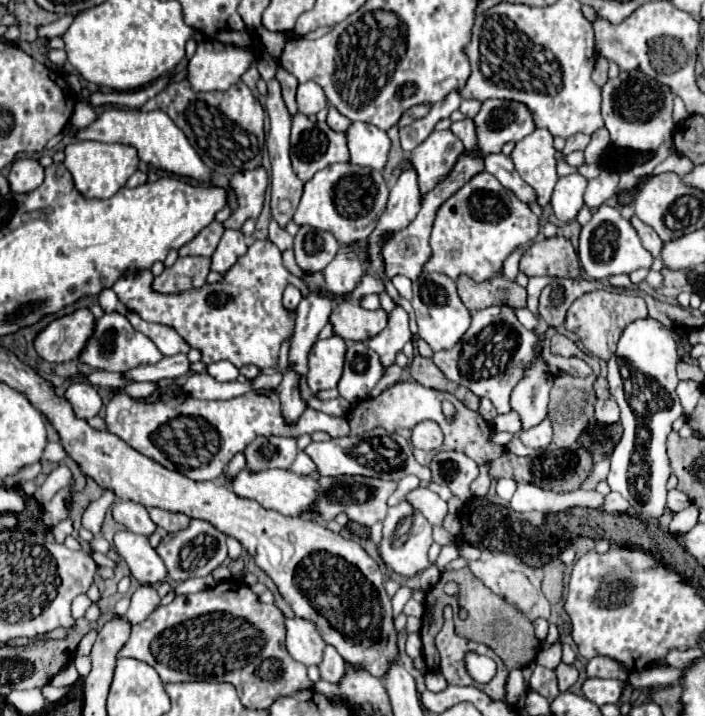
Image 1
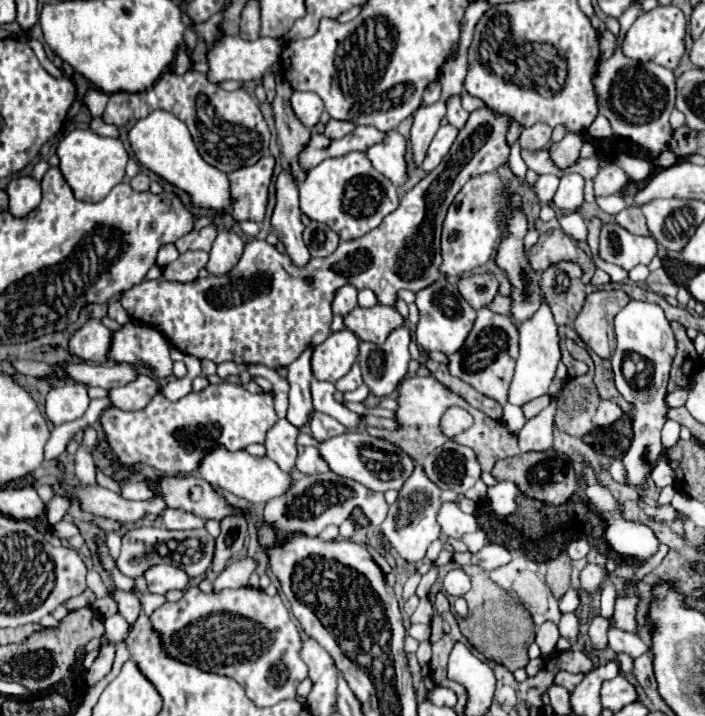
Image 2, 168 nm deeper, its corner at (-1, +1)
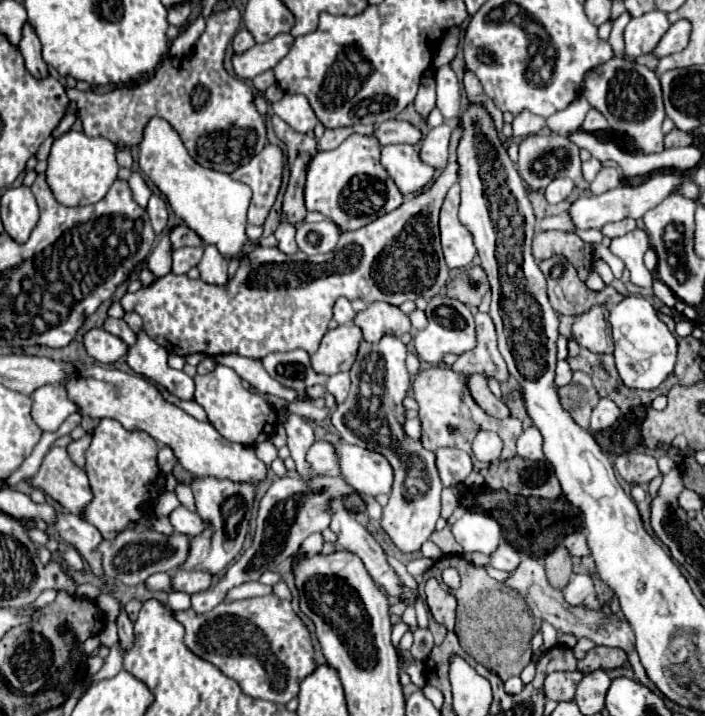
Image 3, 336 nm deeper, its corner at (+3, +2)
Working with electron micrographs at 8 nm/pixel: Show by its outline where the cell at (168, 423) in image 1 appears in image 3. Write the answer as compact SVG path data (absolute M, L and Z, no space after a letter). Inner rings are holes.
M218 365L208 375L196 375L194 383L196 383L196 391L194 391L196 403L204 407L208 421L216 427L216 431L224 439L228 439L232 443L248 445L248 447L250 445L254 447L254 445L270 439L270 435L276 427L276 411L260 395L254 395L244 389L240 375L234 369Z

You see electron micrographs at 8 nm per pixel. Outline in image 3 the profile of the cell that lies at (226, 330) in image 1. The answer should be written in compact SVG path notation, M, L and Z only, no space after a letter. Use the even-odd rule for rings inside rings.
M458 117L454 121L454 131L450 139L448 163L436 177L436 181L422 193L404 199L404 203L392 213L378 217L376 221L368 223L362 229L342 233L338 245L334 247L334 253L308 257L306 253L298 251L294 255L284 255L278 247L258 245L248 255L244 255L238 271L224 285L210 285L204 283L202 279L190 279L188 275L168 273L136 293L124 293L120 303L124 311L136 311L142 317L144 321L142 329L158 345L164 345L168 353L176 353L182 357L190 353L206 353L210 357L236 353L250 359L262 359L274 351L294 351L294 349L304 349L308 355L312 355L318 349L324 333L328 331L334 301L342 295L348 299L360 297L366 303L384 301L390 305L402 305L404 301L414 301L416 297L430 299L436 293L440 293L442 285L446 285L450 277L440 249L438 215L448 189L460 177L458 175L460 165L456 157L460 139L462 139L462 121Z

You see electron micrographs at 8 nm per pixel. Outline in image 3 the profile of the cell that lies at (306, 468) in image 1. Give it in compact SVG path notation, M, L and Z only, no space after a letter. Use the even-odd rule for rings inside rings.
M316 441L306 453L306 461L314 475L332 475L332 477L340 475L340 467L332 449L332 443Z

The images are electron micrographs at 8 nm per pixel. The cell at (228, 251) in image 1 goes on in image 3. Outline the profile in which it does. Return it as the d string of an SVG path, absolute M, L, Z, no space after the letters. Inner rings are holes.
M206 245L204 249L204 257L198 263L198 271L200 271L200 279L206 283L224 283L228 279L228 259L214 247L214 245Z

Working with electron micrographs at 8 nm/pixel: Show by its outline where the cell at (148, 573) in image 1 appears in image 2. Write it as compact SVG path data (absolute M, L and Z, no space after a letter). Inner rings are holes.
M168 564L152 566L144 578L152 594L166 594L168 590L186 590L190 584L190 578L188 574L184 574L184 570Z

